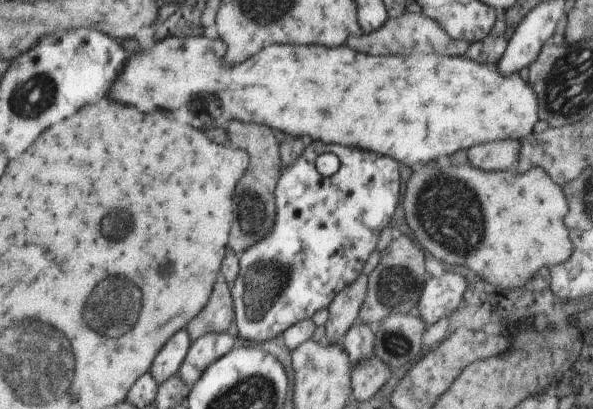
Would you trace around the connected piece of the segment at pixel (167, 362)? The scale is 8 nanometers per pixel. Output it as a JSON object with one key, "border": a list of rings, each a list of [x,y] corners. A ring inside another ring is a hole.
{"border":[[[185,329],[174,335],[165,348],[154,359],[150,367],[152,378],[157,385],[174,377],[182,367],[183,360],[187,355],[192,341]]]}

